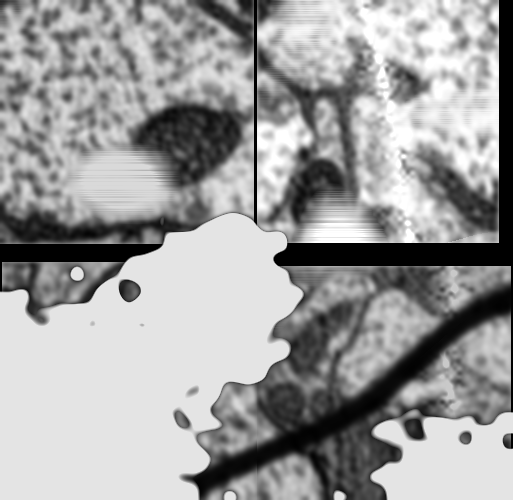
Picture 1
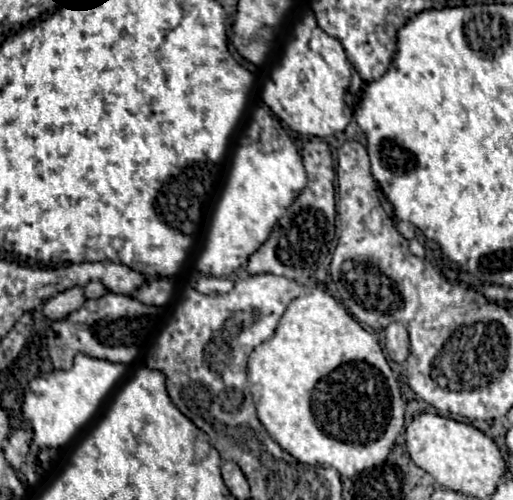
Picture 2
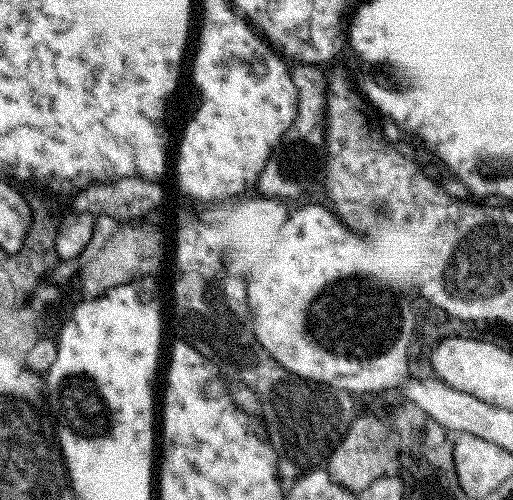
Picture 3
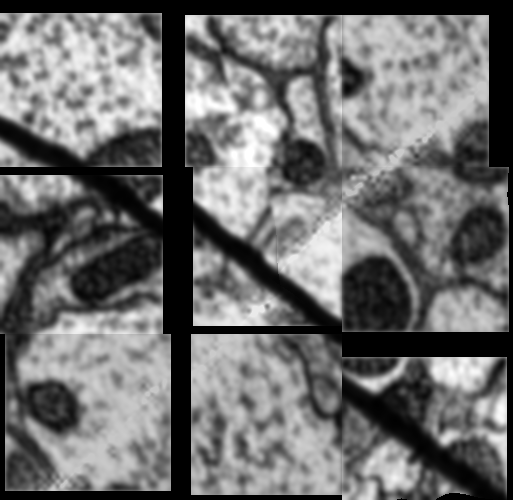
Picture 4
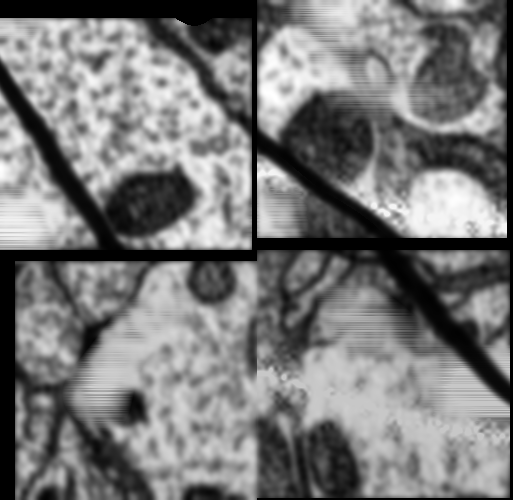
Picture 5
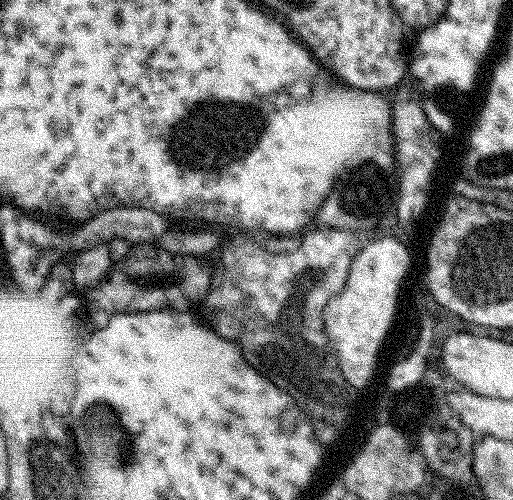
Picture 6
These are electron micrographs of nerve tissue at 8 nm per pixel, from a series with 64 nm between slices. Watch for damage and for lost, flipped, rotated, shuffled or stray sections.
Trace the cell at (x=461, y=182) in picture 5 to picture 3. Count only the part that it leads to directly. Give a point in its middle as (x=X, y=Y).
(x=478, y=368)

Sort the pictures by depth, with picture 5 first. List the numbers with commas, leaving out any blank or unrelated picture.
5, 3, 6, 2, 1, 4

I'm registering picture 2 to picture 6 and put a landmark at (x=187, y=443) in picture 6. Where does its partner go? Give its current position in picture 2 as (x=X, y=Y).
(x=102, y=474)

